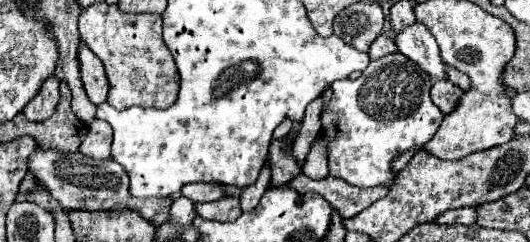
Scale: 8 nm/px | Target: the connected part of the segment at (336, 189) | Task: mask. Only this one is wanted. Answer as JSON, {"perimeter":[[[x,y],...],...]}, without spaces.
{"perimeter":[[[300,173],[292,181],[288,181],[286,187],[296,189],[300,195],[308,195],[308,193],[322,195],[344,219],[358,215],[360,211],[370,207],[374,201],[388,195],[386,185],[376,185],[376,187],[364,189],[364,187],[354,187],[354,185],[346,183],[344,179],[336,179],[336,177],[324,177],[324,179],[314,181],[314,179],[306,177],[304,173]]]}

